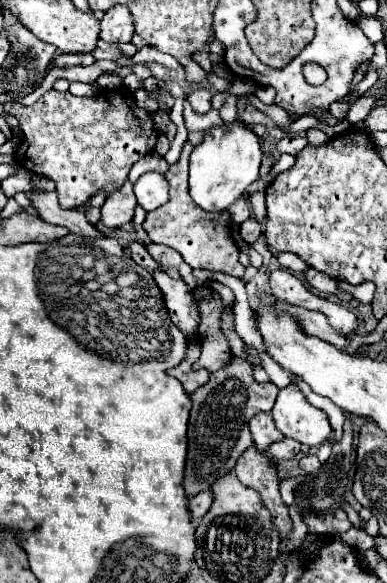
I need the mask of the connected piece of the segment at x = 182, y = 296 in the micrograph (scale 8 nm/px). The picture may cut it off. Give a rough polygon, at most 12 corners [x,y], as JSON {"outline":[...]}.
{"outline":[[164,271],[152,275],[164,295],[170,321],[186,337],[200,323],[192,291]]}

